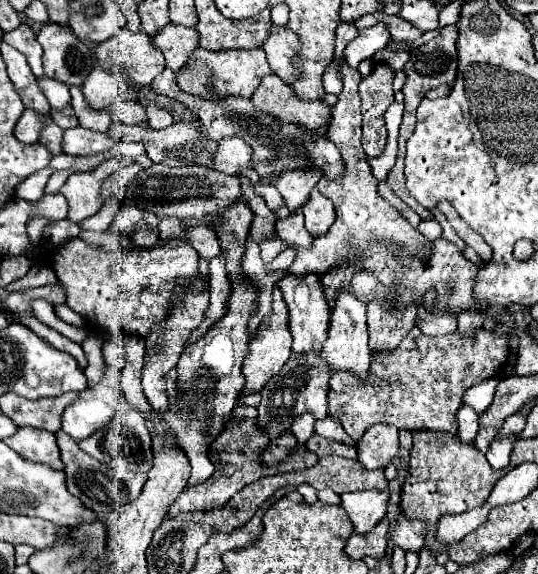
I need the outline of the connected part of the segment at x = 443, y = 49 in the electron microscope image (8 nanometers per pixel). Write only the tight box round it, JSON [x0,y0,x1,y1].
[387,25,457,219]

